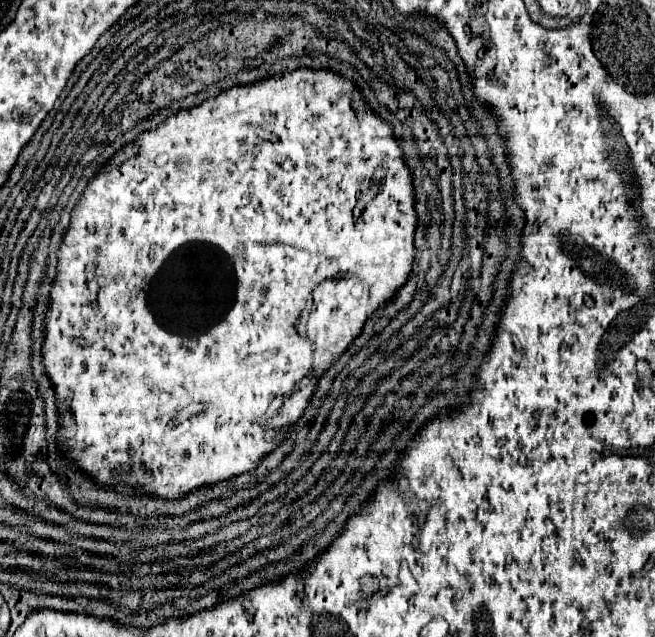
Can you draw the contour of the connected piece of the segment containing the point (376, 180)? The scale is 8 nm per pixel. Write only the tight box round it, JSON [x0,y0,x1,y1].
[42,68,418,498]

